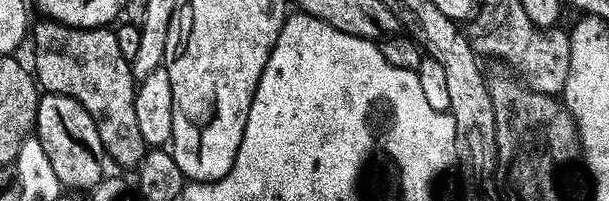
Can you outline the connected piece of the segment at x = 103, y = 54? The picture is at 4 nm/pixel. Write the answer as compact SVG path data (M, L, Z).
M41 20L42 22L33 23L32 38L34 34L34 66L32 65L32 73L41 89L48 94L63 94L64 96L72 96L80 105L88 112L88 116L92 116L92 120L96 124L96 132L100 132L100 144L104 151L105 157L110 158L118 166L131 166L137 168L142 163L148 151L144 136L140 136L140 123L136 120L136 104L134 103L134 91L136 89L136 79L131 70L131 59L124 56L124 52L120 52L120 44L116 44L116 36L114 30L110 28L95 28L93 30L84 30L80 26L63 26L61 22L53 20Z

